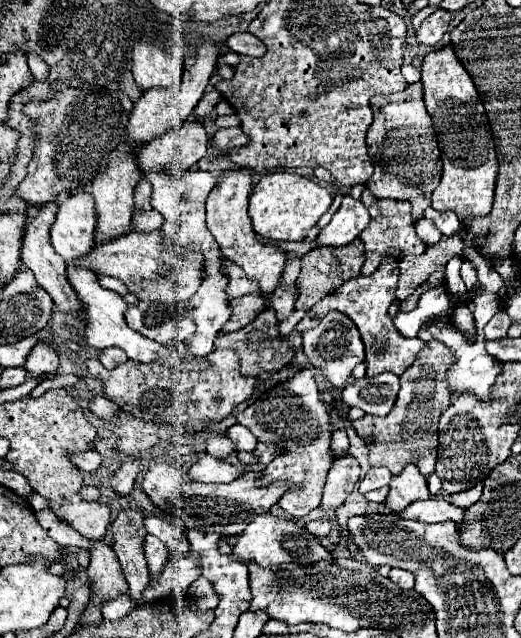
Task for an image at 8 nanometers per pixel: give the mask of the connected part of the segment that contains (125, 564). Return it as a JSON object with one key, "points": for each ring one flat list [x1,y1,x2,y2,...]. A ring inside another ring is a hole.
{"points":[[120,510,112,522,114,552,122,564,124,578,130,588,130,598,142,604,142,590,150,584,148,564,144,558,144,514,138,510]]}

